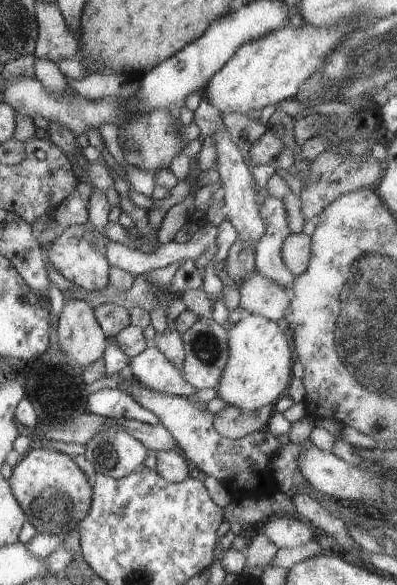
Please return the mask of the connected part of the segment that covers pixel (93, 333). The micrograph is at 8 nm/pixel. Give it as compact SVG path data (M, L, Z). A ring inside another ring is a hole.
M67 300L57 323L57 343L66 363L76 370L85 369L101 359L108 341L85 300Z

